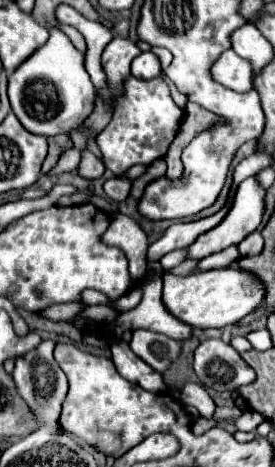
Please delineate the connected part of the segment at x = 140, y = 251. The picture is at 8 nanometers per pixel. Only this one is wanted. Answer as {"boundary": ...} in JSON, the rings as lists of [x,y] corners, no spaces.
{"boundary":[[[124,214],[112,216],[108,230],[102,234],[102,242],[122,248],[130,262],[132,280],[137,284],[143,282],[147,273],[149,238],[136,220]]]}

